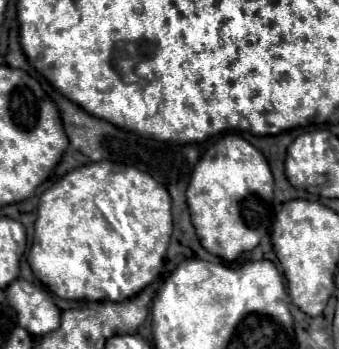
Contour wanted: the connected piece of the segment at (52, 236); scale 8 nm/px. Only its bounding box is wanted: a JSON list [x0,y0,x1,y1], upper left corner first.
[28,161,173,301]

